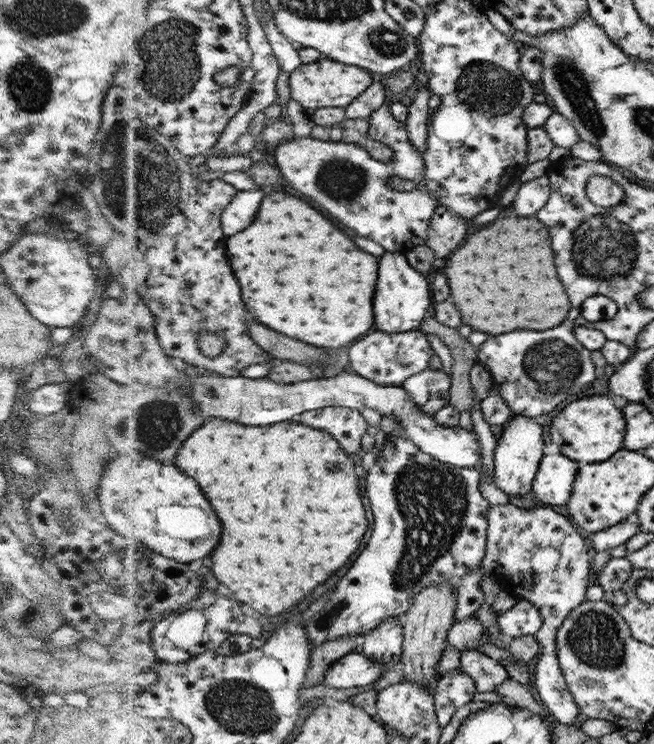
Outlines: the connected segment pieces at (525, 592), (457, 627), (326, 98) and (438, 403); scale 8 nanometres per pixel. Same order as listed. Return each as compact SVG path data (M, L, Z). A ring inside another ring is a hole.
M514 504L490 505L488 510L488 551L481 562L487 575L493 575L501 590L517 601L531 602L540 609L543 623L535 633L542 653L534 668L534 683L540 698L556 723L576 728L579 708L568 689L561 663L557 659L557 631L570 612L580 607L590 584L590 554L584 538L572 522L546 505L520 508Z
M473 613L469 618L454 621L448 632L448 643L455 646L459 652L464 649L480 651L481 646L490 643L490 640Z
M327 57L310 64L302 64L298 70L291 72L290 76L292 97L309 112L321 108L350 106L373 84L374 76L369 70Z
M429 367L409 376L401 386L420 412L433 415L448 405L451 376L446 375L443 369L434 371Z

